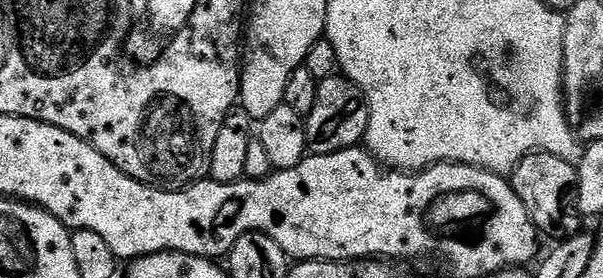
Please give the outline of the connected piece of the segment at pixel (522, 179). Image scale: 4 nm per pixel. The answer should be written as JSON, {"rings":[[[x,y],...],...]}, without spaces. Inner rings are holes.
{"rings":[[[537,151],[528,154],[510,175],[510,182],[516,195],[527,208],[538,231],[558,242],[582,233],[582,219],[576,210],[576,169],[574,163],[567,162],[553,153]]]}

